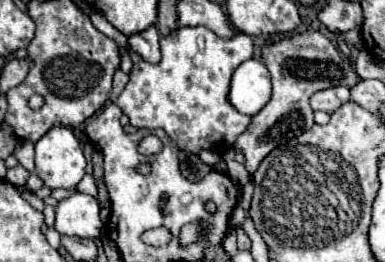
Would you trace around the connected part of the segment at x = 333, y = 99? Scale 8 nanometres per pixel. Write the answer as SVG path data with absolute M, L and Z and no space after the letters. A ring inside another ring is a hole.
M337 86L337 88L329 88L329 90L321 90L311 98L311 106L313 110L321 110L327 114L333 114L337 108L341 108L343 104L347 104L349 98L349 88L345 86Z

